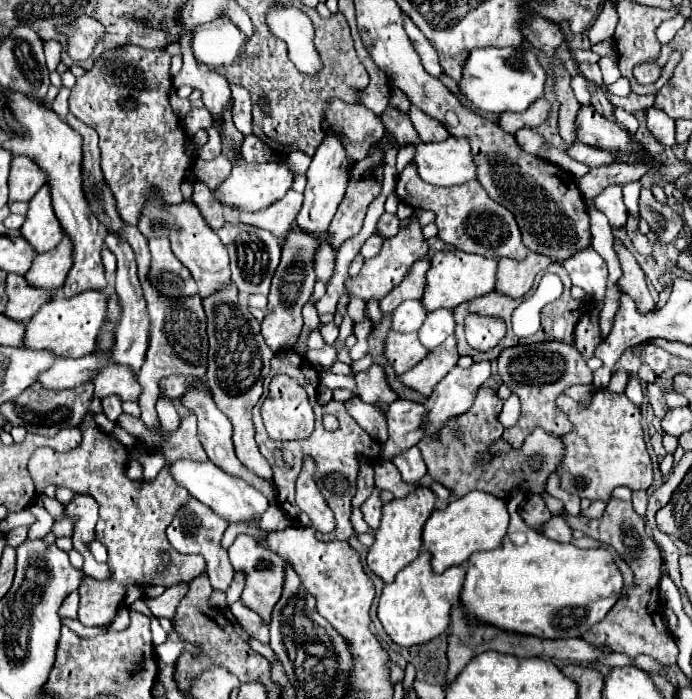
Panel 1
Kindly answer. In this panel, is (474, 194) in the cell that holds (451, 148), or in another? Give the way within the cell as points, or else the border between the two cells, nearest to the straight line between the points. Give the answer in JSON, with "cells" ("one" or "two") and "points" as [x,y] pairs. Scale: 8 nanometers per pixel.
{"cells":"two","points":[[412,162],[413,166],[416,166],[417,174],[426,183],[431,183],[432,185],[456,186],[463,185],[464,183],[476,180]]}

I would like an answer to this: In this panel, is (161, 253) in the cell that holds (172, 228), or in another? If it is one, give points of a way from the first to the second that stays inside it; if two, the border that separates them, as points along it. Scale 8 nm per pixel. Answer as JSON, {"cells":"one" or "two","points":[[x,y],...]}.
{"cells":"two","points":[[148,240],[153,238],[168,238],[171,241],[171,244]]}

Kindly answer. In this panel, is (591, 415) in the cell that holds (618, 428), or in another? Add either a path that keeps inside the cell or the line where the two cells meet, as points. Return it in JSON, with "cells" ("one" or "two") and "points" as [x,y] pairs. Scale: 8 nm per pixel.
{"cells":"one","points":[[616,424]]}

